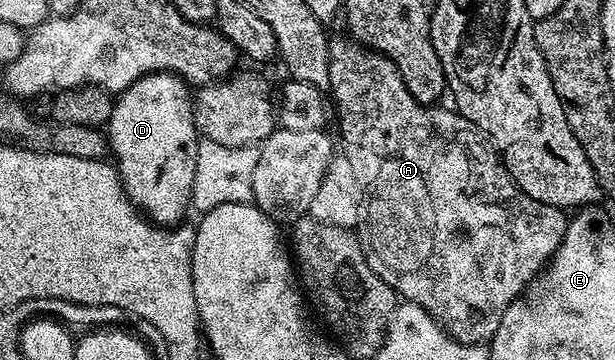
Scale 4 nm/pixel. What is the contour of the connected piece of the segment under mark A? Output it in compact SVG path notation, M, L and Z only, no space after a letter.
M332 37L327 44L327 51L331 57L329 64L329 94L333 99L333 106L339 109L339 138L343 141L341 153L347 157L349 164L353 164L353 173L357 176L357 184L363 193L363 213L361 215L361 241L363 254L367 257L369 268L385 280L400 299L416 302L429 316L433 316L436 322L447 333L454 336L459 342L472 344L486 343L497 332L501 324L501 318L513 304L513 300L522 294L539 271L550 263L551 258L557 252L561 240L567 231L568 215L560 207L550 206L541 200L533 200L511 179L510 172L499 157L499 151L495 149L494 142L454 108L442 110L439 104L424 104L418 102L405 88L405 80L401 72L397 72L397 64L389 60L383 54L375 50L369 50L366 46L360 46L350 37Z

